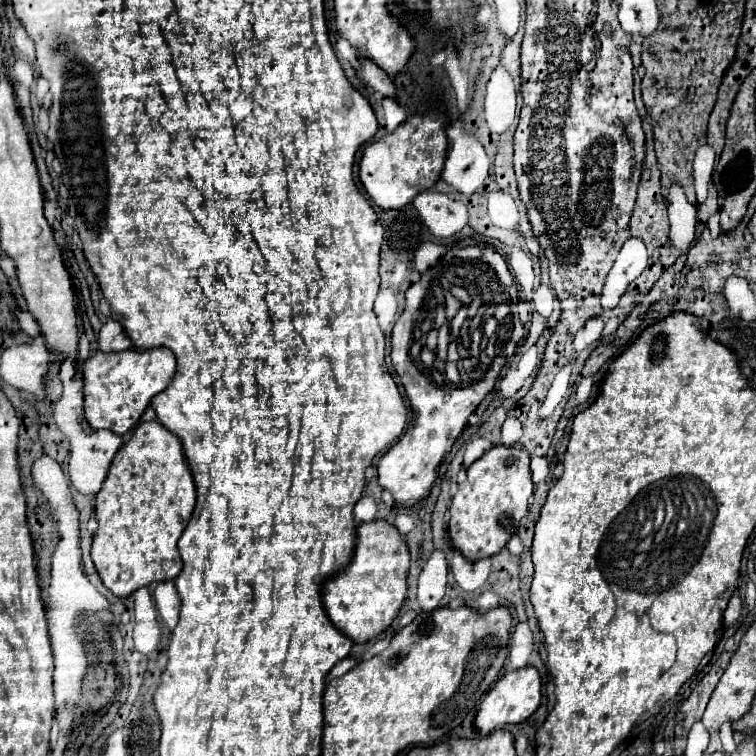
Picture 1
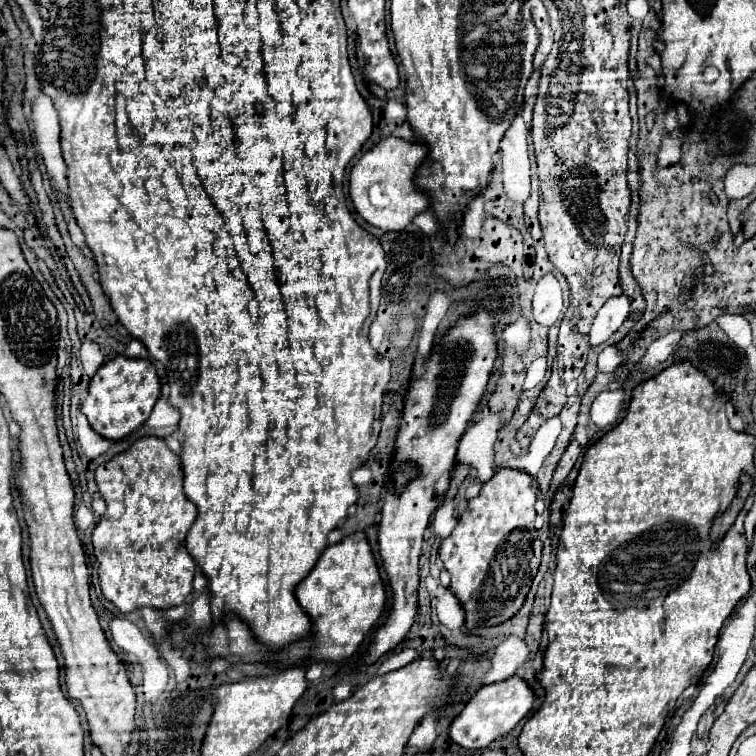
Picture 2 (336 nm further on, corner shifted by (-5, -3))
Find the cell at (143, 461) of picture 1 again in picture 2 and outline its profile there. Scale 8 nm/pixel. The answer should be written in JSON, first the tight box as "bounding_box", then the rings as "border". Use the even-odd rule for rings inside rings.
{"bounding_box":[92,438,198,614],"border":[[[140,438],[126,452],[114,456],[96,470],[96,484],[108,506],[92,532],[94,556],[98,560],[98,576],[104,598],[110,600],[122,614],[142,606],[164,610],[182,604],[192,592],[192,578],[196,572],[196,562],[186,552],[184,540],[198,516],[198,508],[186,498],[182,490],[182,468],[178,454],[174,454],[162,438]]]}

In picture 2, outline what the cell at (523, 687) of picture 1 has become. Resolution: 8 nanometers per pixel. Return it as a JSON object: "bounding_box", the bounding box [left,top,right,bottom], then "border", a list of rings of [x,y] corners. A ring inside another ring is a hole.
{"bounding_box":[450,676,536,750],"border":[[[512,676],[504,682],[482,686],[460,712],[460,716],[450,726],[450,738],[466,750],[484,750],[488,744],[500,736],[506,736],[528,712],[536,700],[534,690],[528,686],[526,680]]]}

